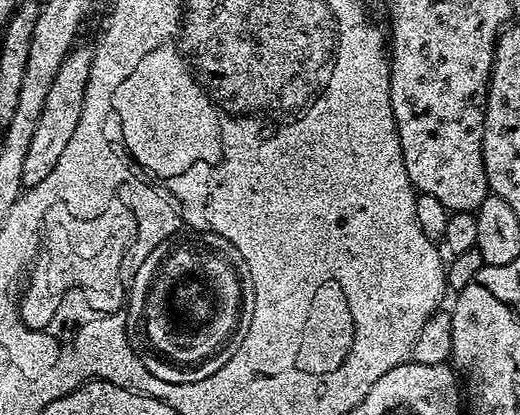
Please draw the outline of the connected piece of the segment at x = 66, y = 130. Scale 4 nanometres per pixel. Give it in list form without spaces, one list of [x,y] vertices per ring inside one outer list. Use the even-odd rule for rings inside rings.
[[[73,47],[62,66],[58,66],[58,75],[50,85],[50,94],[46,94],[46,103],[34,138],[30,142],[30,150],[26,150],[26,166],[22,166],[22,182],[25,189],[38,186],[38,182],[43,182],[49,176],[50,170],[54,170],[59,156],[66,151],[66,145],[74,135],[74,129],[78,127],[78,118],[82,118],[82,102],[86,95],[94,52],[91,47],[80,47]]]

